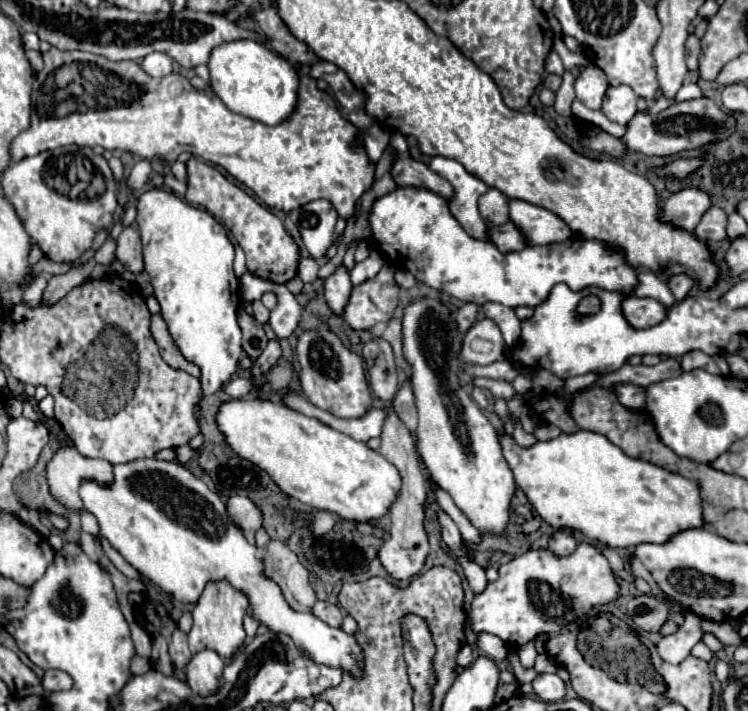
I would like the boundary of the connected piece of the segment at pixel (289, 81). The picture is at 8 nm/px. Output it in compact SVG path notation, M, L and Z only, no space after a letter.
M236 39L214 47L208 69L212 91L234 113L252 117L264 125L278 125L284 117L288 117L288 113L292 113L292 105L296 105L298 75L294 67L284 57L272 53L272 49L254 39Z

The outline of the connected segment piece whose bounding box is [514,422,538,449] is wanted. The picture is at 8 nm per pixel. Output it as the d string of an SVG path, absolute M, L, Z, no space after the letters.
M515 422L514 439L516 439L516 443L518 443L520 447L524 447L524 449L532 447L534 443L538 443L538 439L536 439L534 435L530 435L530 433L524 433L522 427L517 426L517 422Z

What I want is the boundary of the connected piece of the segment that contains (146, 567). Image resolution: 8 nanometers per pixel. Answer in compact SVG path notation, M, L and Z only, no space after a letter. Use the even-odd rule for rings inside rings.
M136 459L130 463L114 465L112 471L114 471L114 481L108 485L100 485L92 479L84 479L80 483L80 499L84 503L84 509L98 519L100 535L142 577L150 579L160 589L174 595L174 599L184 601L184 603L196 603L208 581L228 579L236 589L248 595L250 605L254 609L254 617L274 633L288 633L302 655L306 655L314 663L342 667L344 671L350 671L354 677L362 673L360 671L362 653L360 653L360 647L356 645L356 639L344 633L342 629L334 629L326 625L312 613L298 613L288 607L278 585L262 575L264 565L262 565L262 559L256 557L256 547L246 541L242 531L232 521L228 521L226 505L186 467L178 463L170 463L170 461L158 461L158 459Z

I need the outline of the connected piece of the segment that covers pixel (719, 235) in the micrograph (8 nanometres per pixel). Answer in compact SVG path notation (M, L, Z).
M710 207L694 229L700 241L722 241L726 237L726 213L722 209Z

